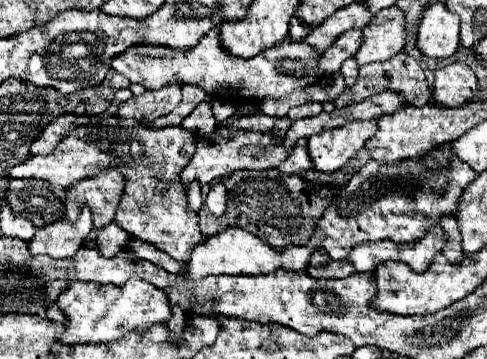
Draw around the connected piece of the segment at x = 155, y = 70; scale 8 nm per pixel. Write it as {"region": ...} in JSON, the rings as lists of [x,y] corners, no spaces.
{"region":[[[220,25],[210,29],[190,51],[174,51],[170,47],[150,47],[140,43],[138,47],[130,47],[124,55],[116,55],[110,61],[110,67],[122,75],[126,75],[132,83],[140,83],[144,89],[162,89],[170,83],[178,85],[198,85],[210,97],[232,97],[232,99],[266,99],[266,97],[284,97],[294,89],[312,85],[316,81],[318,69],[316,61],[320,55],[306,43],[290,43],[288,39],[270,47],[270,51],[262,51],[254,59],[234,59],[228,51],[222,51],[222,43],[218,43]]]}

